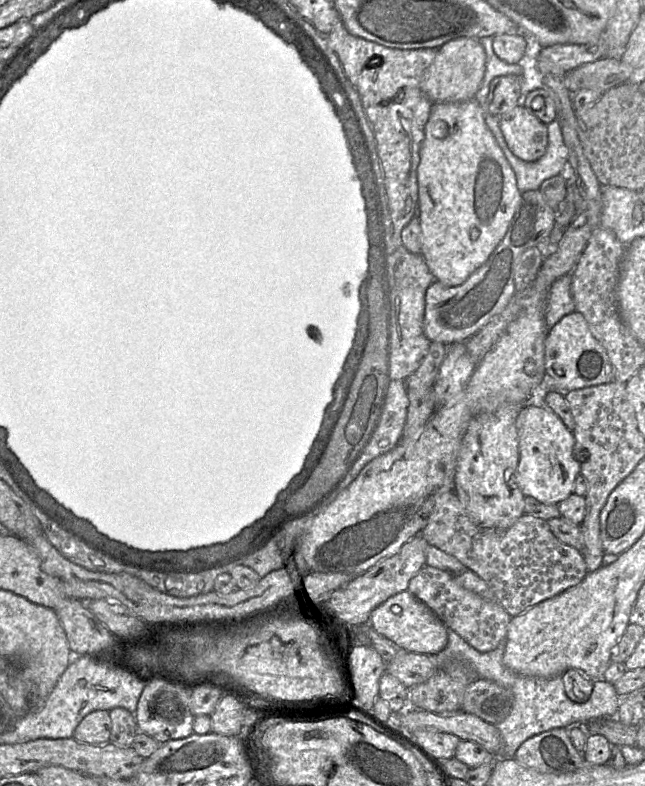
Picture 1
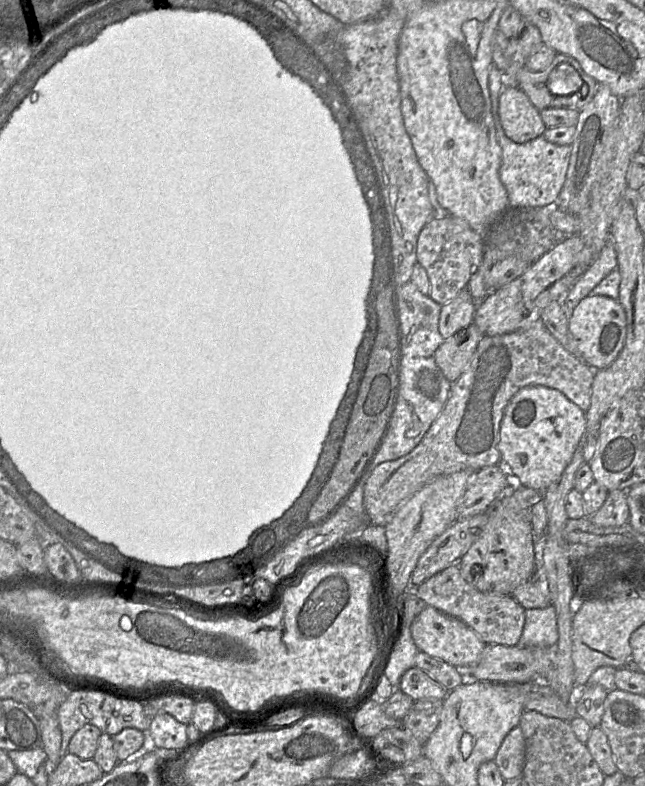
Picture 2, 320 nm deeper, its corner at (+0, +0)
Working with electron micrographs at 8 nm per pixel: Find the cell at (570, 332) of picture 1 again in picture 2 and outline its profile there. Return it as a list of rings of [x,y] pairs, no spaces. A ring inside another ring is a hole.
[[[589,294],[572,309],[568,317],[568,329],[584,363],[598,371],[613,363],[624,345],[625,311],[618,300],[608,296]]]

